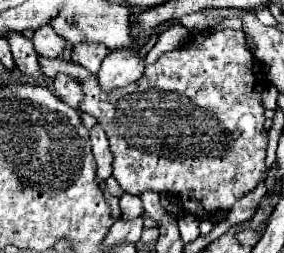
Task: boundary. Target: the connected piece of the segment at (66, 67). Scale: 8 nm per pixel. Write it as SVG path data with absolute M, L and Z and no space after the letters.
M242 30L192 34L182 48L160 56L156 64L146 68L140 80L126 88L118 88L118 92L102 92L96 76L74 62L40 58L40 66L46 78L54 78L58 72L64 72L82 80L82 112L92 114L98 120L98 126L106 132L114 154L112 176L128 194L138 196L146 190L158 194L172 192L186 214L204 220L206 216L210 218L220 210L232 208L266 176L268 132L264 130L266 108L262 104L262 92L268 88L268 80L254 54L246 48Z

